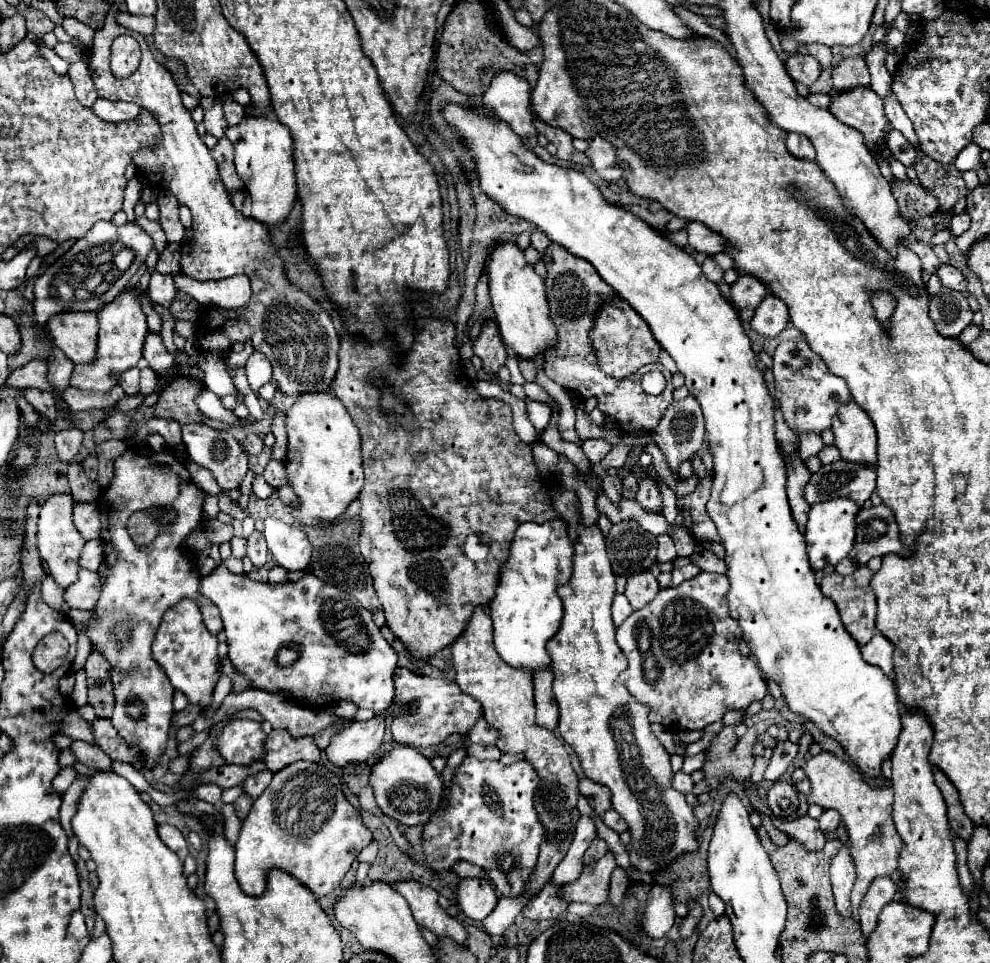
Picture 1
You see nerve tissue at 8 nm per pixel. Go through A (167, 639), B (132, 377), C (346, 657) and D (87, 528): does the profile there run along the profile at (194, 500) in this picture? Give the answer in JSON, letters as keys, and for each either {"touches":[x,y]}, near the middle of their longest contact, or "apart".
{"A":{"touches":[154,636]},"B":"apart","C":{"touches":[199,587]},"D":{"touches":[100,520]}}

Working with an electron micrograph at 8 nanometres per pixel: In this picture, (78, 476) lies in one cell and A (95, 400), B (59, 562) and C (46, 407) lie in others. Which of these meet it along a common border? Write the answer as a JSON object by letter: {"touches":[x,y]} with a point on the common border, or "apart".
{"A":"apart","B":{"touches":[73,497]},"C":"apart"}

